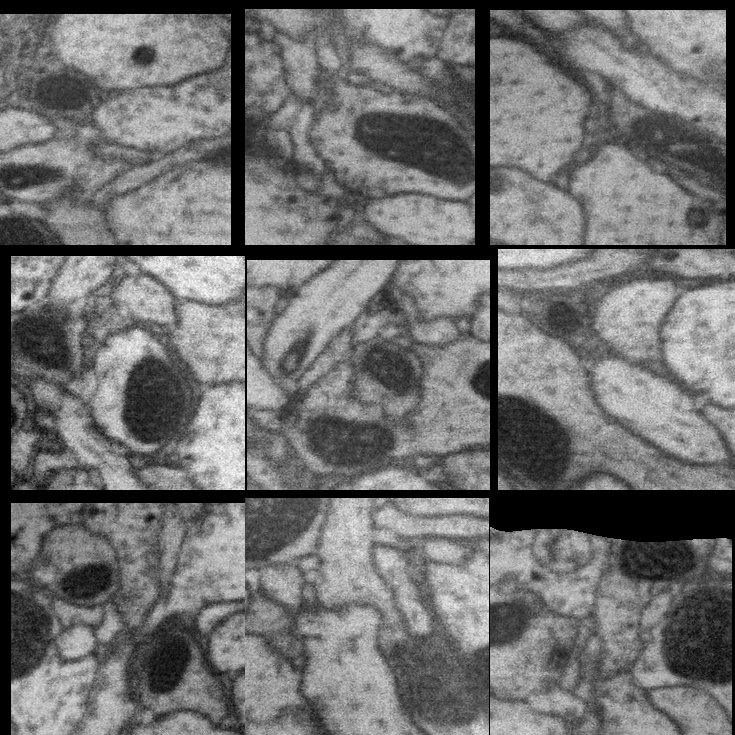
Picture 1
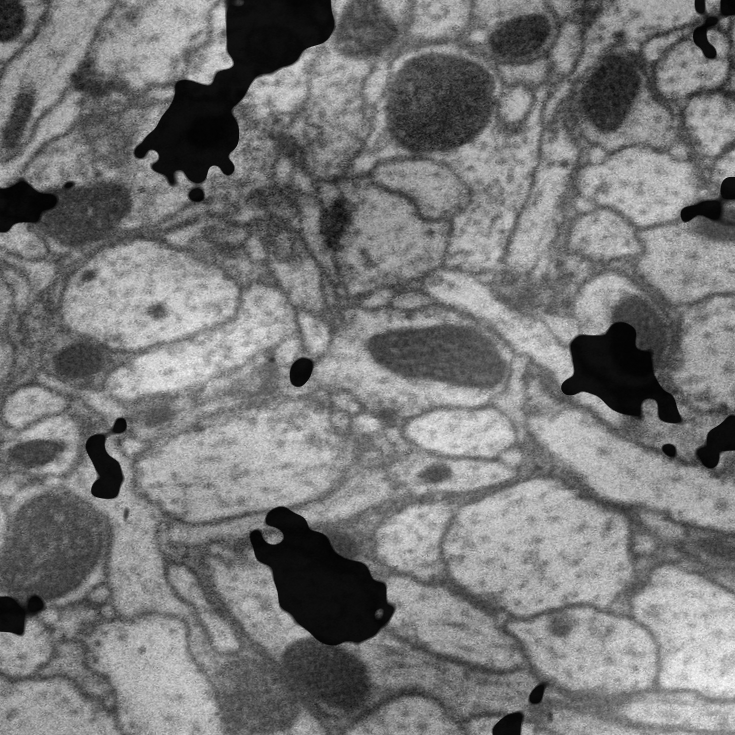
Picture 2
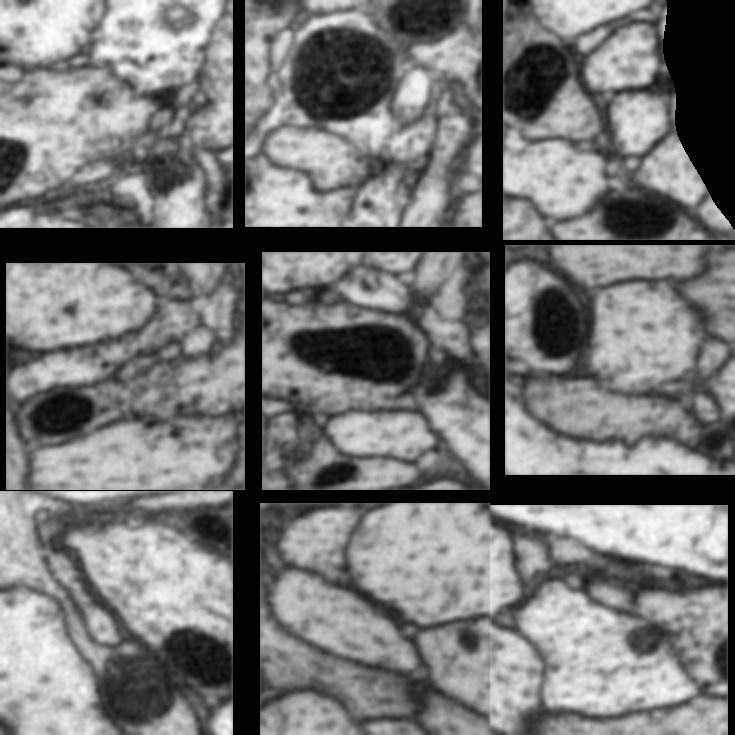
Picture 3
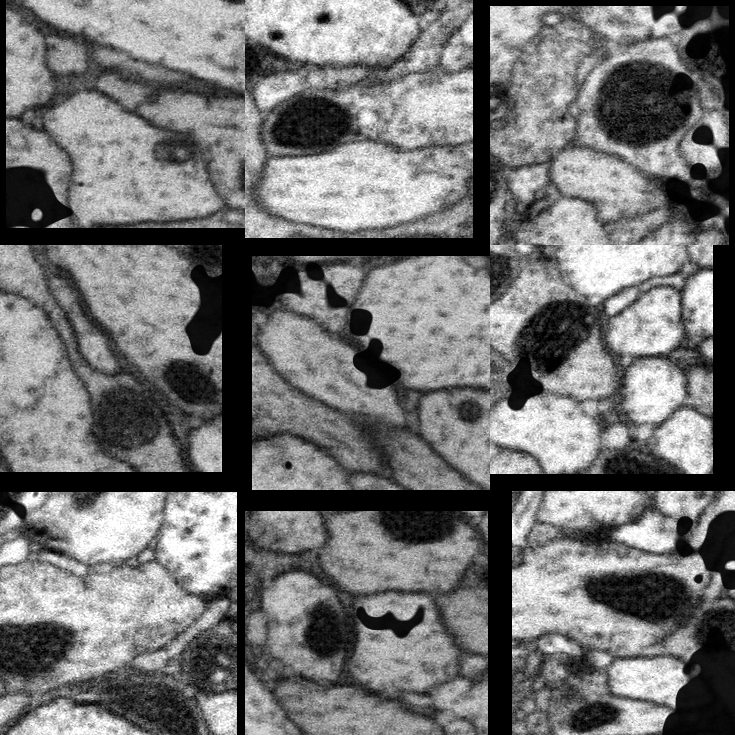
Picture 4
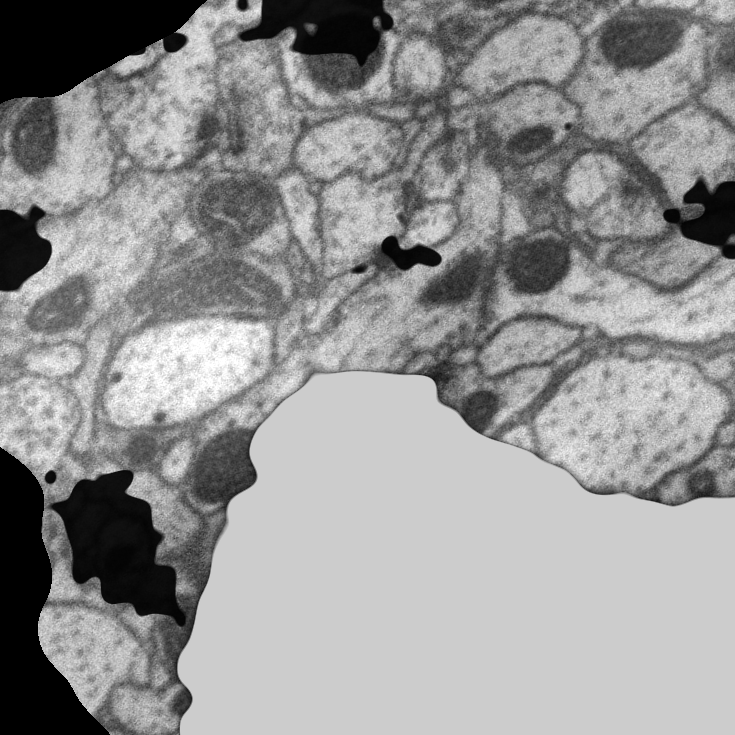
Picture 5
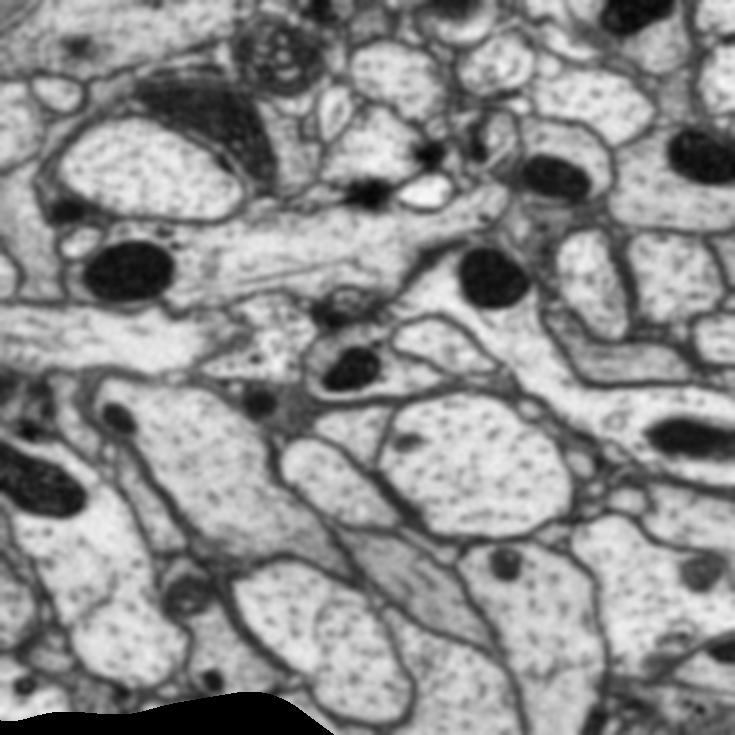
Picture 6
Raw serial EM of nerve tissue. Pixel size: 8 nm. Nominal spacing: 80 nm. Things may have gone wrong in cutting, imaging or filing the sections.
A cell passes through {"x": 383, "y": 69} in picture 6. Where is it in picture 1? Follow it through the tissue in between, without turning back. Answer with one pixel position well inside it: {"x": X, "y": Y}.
{"x": 704, "y": 726}

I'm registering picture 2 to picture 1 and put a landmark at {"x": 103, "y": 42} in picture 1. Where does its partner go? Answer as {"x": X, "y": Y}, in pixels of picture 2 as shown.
{"x": 110, "y": 304}

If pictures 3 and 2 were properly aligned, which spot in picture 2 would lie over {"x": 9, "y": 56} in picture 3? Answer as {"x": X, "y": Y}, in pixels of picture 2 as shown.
{"x": 111, "y": 94}

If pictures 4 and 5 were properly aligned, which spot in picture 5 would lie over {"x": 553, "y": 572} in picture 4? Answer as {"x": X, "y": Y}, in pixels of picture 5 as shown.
{"x": 372, "y": 311}

